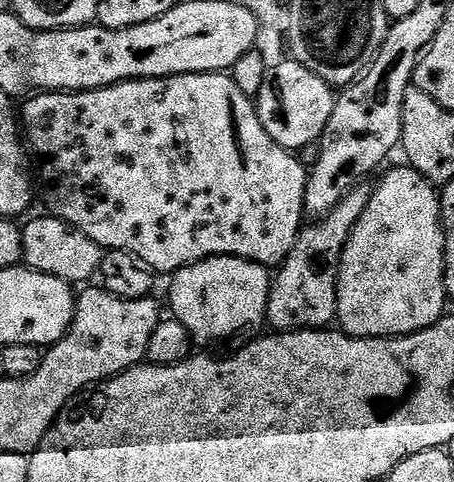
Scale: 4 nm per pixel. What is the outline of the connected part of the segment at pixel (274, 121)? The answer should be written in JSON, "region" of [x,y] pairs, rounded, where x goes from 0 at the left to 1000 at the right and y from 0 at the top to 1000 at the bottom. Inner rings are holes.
{"region":[[[643,124],[586,145],[577,180],[562,201],[566,239],[579,266],[588,266],[597,290],[639,315],[663,315],[670,303],[687,295],[692,301],[705,288],[720,266],[720,249],[729,249],[736,210],[736,180],[694,158],[694,149],[667,141],[667,133]]]}

